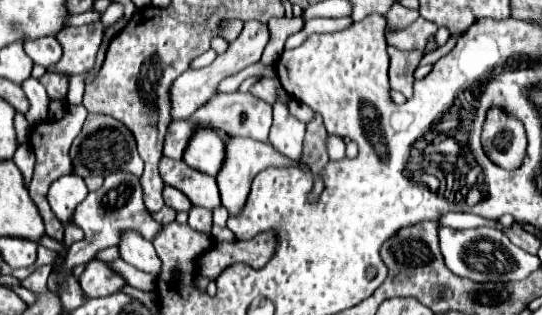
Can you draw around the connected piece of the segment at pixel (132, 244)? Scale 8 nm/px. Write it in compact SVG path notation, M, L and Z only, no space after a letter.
M127 231L123 239L119 241L119 257L127 261L129 265L157 277L159 275L159 257L155 253L155 247L151 241L143 239L141 235L135 235L135 231Z

